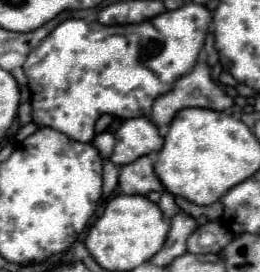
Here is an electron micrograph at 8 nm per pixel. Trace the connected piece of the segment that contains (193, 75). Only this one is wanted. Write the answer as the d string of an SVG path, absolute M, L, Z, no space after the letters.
M199 61L187 77L181 77L175 83L171 93L165 93L155 101L151 121L155 125L169 125L177 111L187 107L205 107L213 111L227 111L233 107L233 97L225 91L223 85L217 85L211 77L207 63Z

